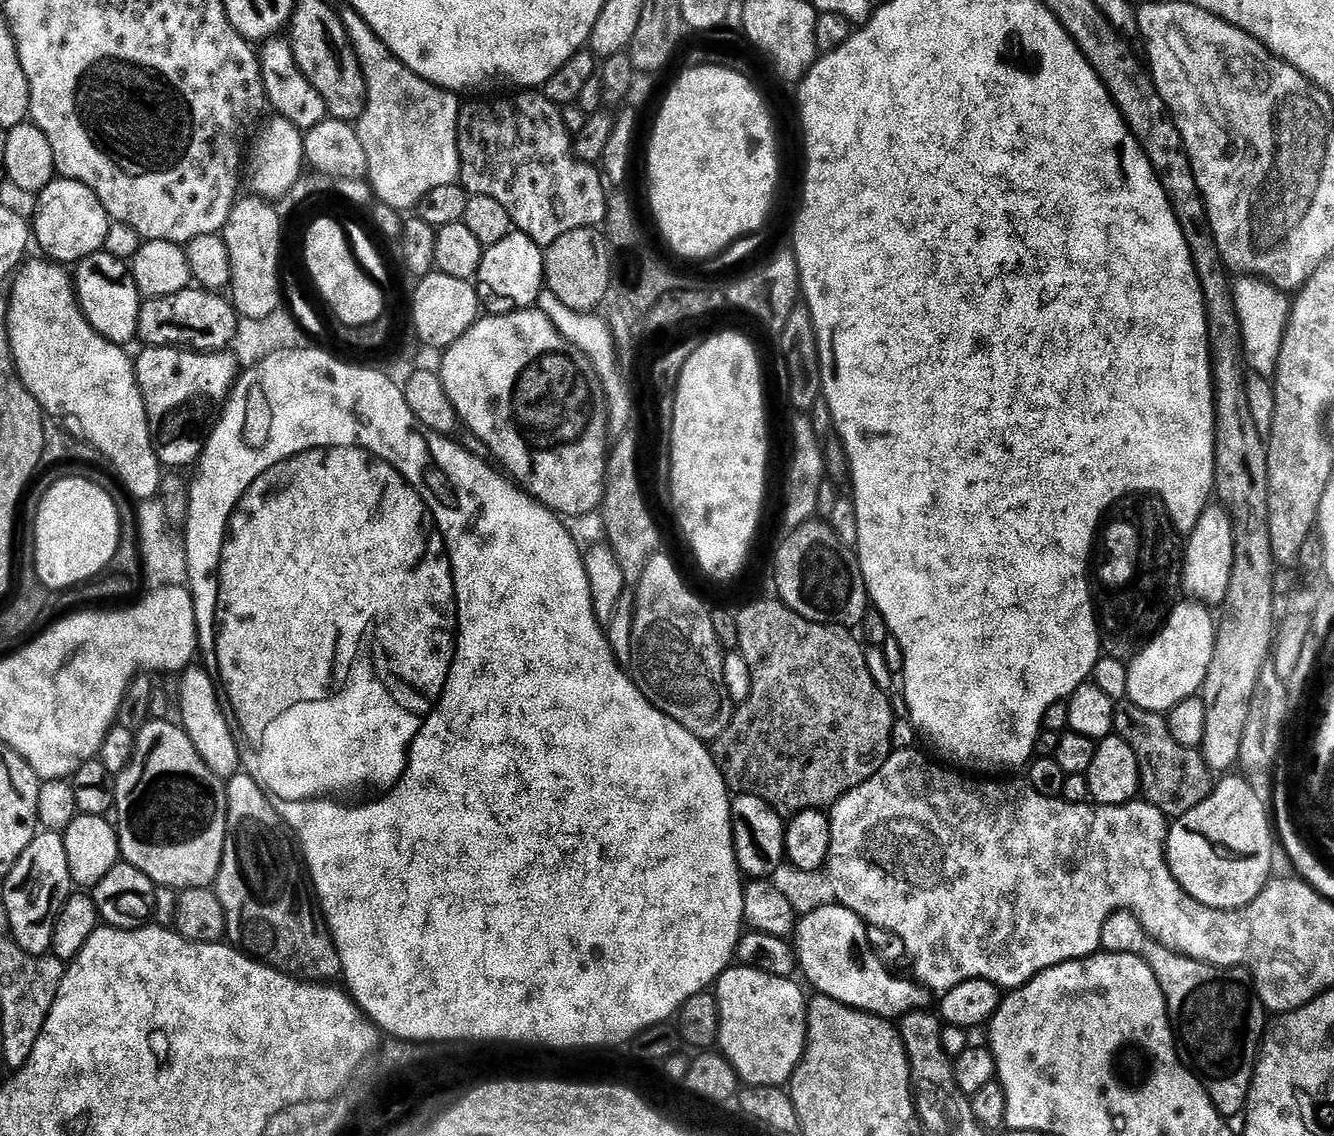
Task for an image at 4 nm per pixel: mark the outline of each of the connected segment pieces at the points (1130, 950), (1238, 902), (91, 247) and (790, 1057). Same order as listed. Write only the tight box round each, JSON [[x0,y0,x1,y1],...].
[[1100,912,1266,1117],[1168,774,1278,912],[34,178,110,266],[714,966,808,1085]]

